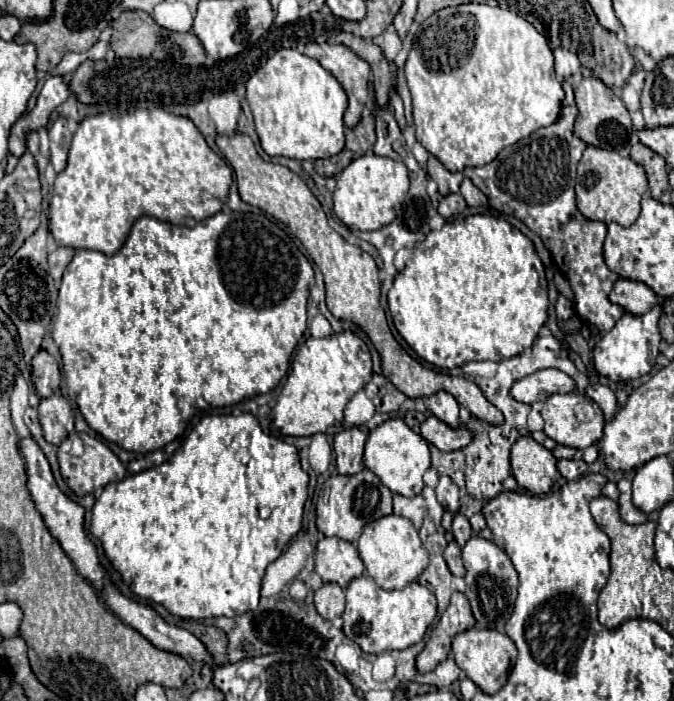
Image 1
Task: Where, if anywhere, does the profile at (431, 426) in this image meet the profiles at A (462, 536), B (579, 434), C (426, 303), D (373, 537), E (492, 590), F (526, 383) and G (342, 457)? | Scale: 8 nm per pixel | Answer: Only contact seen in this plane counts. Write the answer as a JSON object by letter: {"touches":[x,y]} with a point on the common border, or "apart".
{"A":"apart","B":"apart","C":"apart","D":"apart","E":"apart","F":"apart","G":"apart"}

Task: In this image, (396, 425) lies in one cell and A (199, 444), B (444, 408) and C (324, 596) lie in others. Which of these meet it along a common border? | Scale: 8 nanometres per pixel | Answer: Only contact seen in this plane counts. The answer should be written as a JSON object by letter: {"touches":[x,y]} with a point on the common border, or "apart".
{"A":"apart","B":"apart","C":"apart"}

